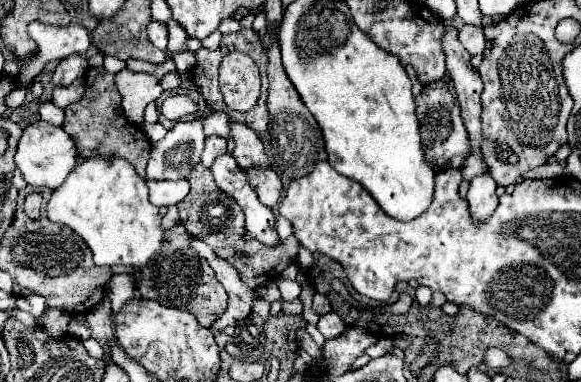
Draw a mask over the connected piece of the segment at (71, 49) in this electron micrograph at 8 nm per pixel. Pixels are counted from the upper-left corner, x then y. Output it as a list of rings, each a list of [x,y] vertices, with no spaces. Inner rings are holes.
[[[30,23],[28,25],[30,37],[38,43],[38,53],[26,61],[22,61],[20,79],[32,81],[48,61],[60,61],[68,55],[84,55],[90,47],[90,35],[84,25],[70,23],[66,27],[52,27],[44,23]]]

